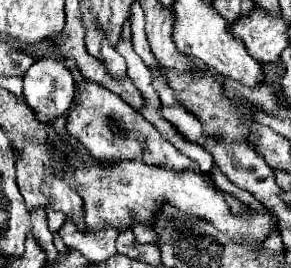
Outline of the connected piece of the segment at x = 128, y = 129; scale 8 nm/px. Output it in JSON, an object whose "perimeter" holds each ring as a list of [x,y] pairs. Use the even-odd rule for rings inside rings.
{"perimeter":[[[86,83],[84,91],[78,97],[80,105],[74,109],[68,117],[70,123],[70,135],[80,139],[80,143],[100,161],[104,167],[110,167],[112,163],[122,161],[142,161],[146,165],[174,169],[174,171],[196,171],[208,179],[208,173],[204,173],[198,163],[182,155],[170,141],[166,141],[154,127],[148,123],[138,111],[134,111],[128,103],[124,103],[116,93],[108,91],[100,83]]]}

